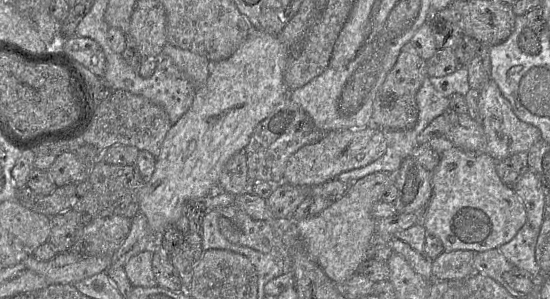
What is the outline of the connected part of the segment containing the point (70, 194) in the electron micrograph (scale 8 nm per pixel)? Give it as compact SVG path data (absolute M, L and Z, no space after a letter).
M68 184L49 195L38 195L27 186L17 188L16 200L24 207L49 217L56 216L73 208L76 202L76 185Z

